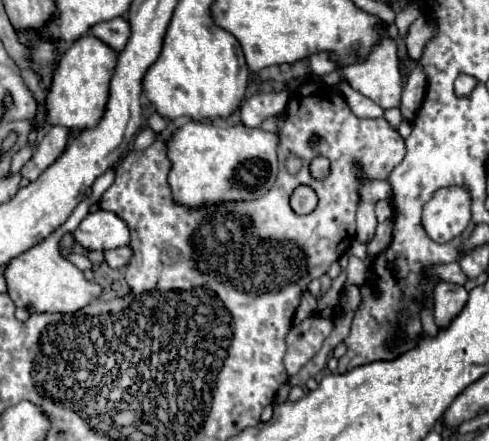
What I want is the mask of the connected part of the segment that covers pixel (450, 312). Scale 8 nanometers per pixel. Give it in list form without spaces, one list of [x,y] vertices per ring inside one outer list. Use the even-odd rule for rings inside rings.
[[[443,281],[443,283],[435,285],[433,299],[435,299],[435,309],[433,309],[435,323],[437,323],[437,327],[447,327],[465,307],[469,293],[461,285]]]

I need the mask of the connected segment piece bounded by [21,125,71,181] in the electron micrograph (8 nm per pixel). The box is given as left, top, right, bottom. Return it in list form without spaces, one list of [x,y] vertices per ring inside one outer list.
[[[55,125],[49,129],[49,133],[43,137],[43,141],[35,147],[33,157],[27,161],[27,165],[21,169],[21,175],[27,177],[29,181],[35,181],[67,147],[69,141],[69,127]]]

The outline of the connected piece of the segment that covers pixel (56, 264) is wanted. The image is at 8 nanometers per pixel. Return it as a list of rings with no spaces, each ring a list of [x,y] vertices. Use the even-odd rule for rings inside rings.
[[[115,167],[107,169],[93,183],[91,197],[85,197],[75,207],[75,211],[71,213],[71,217],[57,231],[53,231],[47,239],[43,239],[41,243],[37,243],[35,247],[31,247],[31,251],[25,251],[23,255],[15,257],[7,265],[5,279],[7,279],[7,287],[9,287],[9,297],[13,299],[13,303],[17,307],[31,309],[33,313],[75,313],[75,311],[87,307],[91,301],[95,301],[95,299],[99,299],[103,295],[103,287],[99,283],[87,281],[85,275],[83,275],[83,271],[79,271],[73,263],[69,263],[59,253],[59,239],[61,239],[61,235],[65,231],[75,231],[79,227],[79,223],[83,221],[83,217],[89,213],[89,207],[99,201],[99,197],[111,187],[113,181],[115,181]]]

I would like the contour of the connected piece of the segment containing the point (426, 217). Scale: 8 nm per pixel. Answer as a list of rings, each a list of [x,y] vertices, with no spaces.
[[[445,187],[443,191],[435,191],[435,195],[429,199],[427,207],[423,209],[423,227],[431,239],[437,243],[445,243],[447,239],[453,239],[461,235],[471,219],[471,197],[467,195],[465,187]]]

